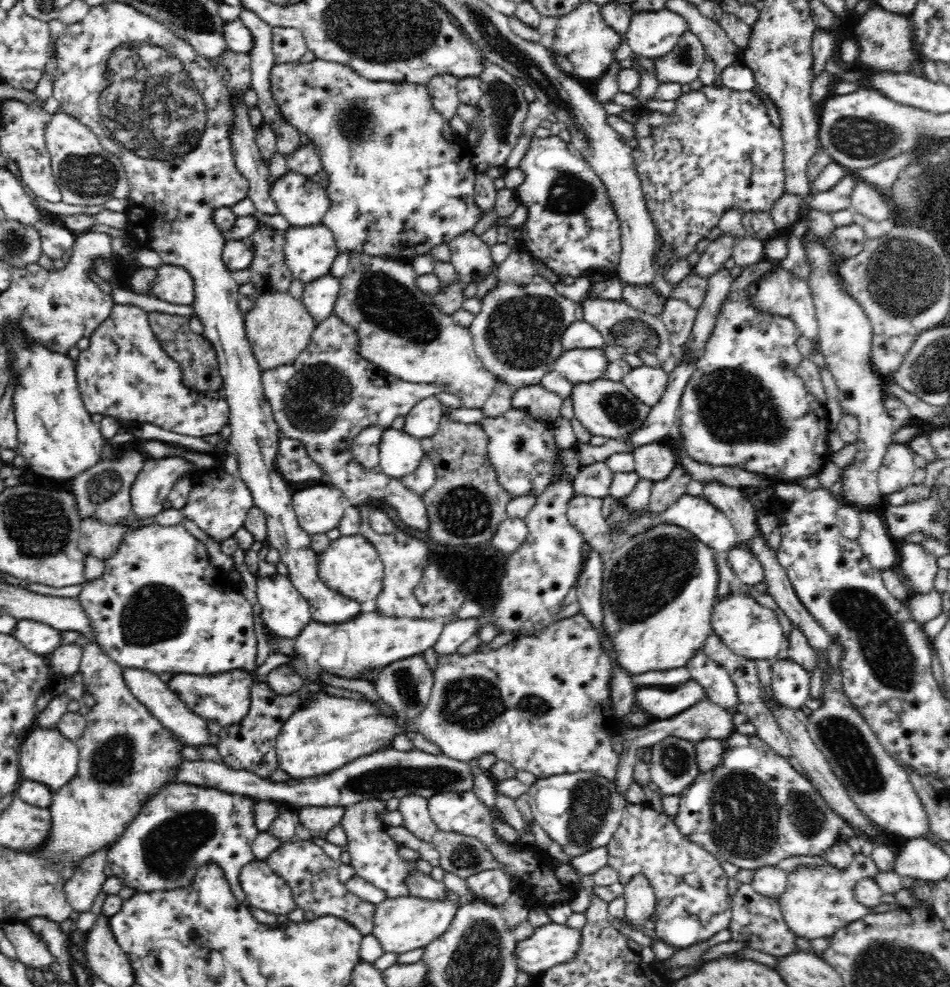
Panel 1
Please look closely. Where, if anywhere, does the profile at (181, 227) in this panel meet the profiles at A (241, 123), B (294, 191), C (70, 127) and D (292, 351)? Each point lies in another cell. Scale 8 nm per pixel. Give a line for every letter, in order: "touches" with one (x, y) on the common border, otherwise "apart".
A: touches (231, 149)
B: apart
C: touches (102, 146)
D: touches (250, 344)

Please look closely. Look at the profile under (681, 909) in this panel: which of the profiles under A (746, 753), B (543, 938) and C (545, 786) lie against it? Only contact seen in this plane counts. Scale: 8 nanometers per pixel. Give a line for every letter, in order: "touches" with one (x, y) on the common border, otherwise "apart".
A: touches (693, 841)
B: apart
C: touches (619, 825)

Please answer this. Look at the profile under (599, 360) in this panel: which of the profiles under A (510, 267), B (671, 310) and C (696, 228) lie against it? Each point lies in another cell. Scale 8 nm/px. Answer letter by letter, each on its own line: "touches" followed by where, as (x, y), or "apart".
A: touches (556, 359)
B: apart
C: apart

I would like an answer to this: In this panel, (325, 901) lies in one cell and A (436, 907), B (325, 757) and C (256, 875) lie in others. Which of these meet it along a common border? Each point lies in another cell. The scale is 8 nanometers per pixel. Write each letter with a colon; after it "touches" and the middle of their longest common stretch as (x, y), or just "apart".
A: touches (373, 919)
B: apart
C: touches (283, 880)

